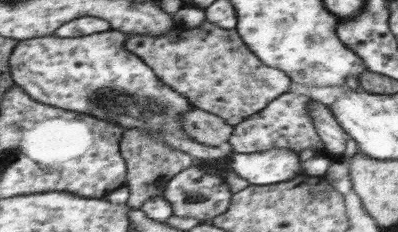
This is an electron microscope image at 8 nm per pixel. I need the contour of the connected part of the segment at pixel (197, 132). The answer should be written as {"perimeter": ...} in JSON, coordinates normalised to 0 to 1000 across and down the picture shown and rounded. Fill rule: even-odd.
{"perimeter":[[[477,470],[452,504],[460,569],[495,621],[568,638],[585,543],[568,534],[553,500],[503,470]]]}

